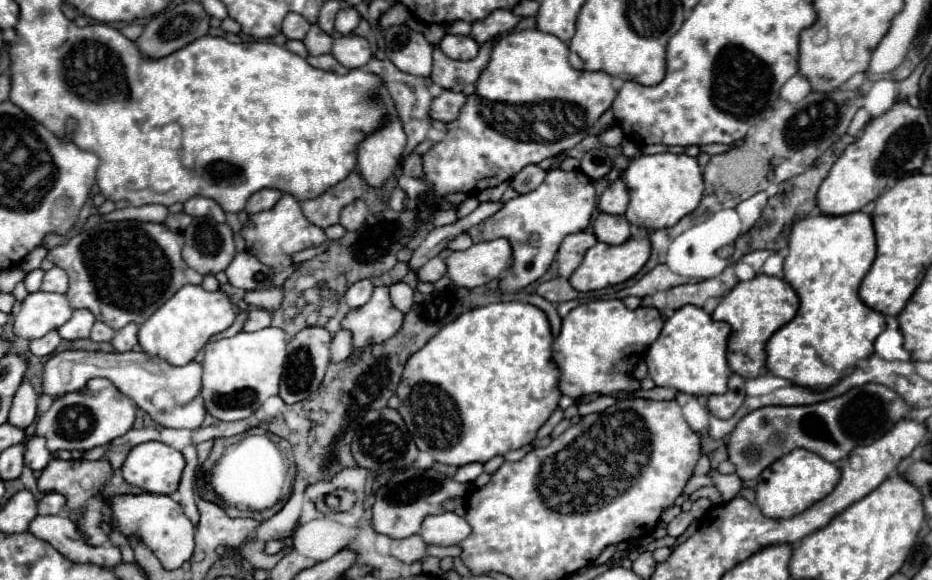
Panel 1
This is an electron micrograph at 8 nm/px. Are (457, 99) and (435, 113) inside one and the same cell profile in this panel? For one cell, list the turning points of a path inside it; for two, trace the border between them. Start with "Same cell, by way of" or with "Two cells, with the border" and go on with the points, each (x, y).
Same cell, by way of (443, 99)

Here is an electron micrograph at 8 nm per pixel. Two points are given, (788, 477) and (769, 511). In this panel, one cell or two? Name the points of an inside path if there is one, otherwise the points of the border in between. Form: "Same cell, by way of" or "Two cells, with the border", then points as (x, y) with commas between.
Same cell, by way of (772, 491)

